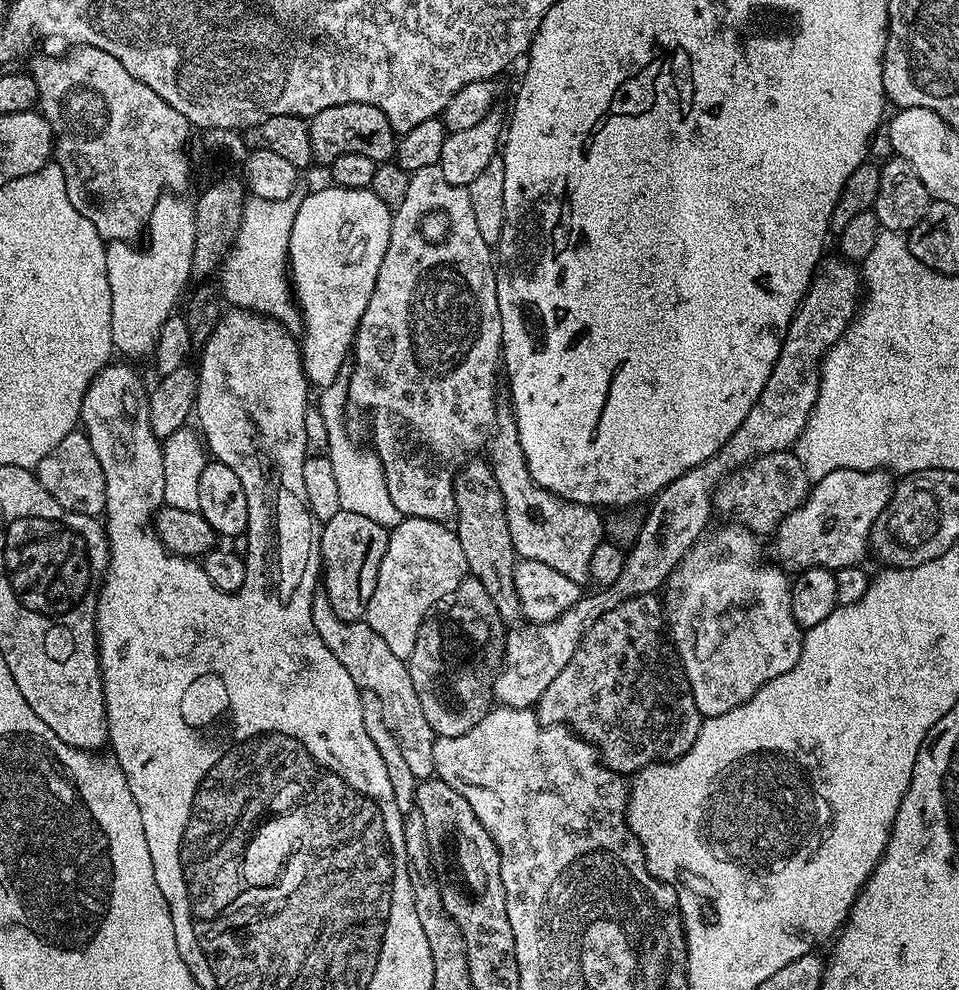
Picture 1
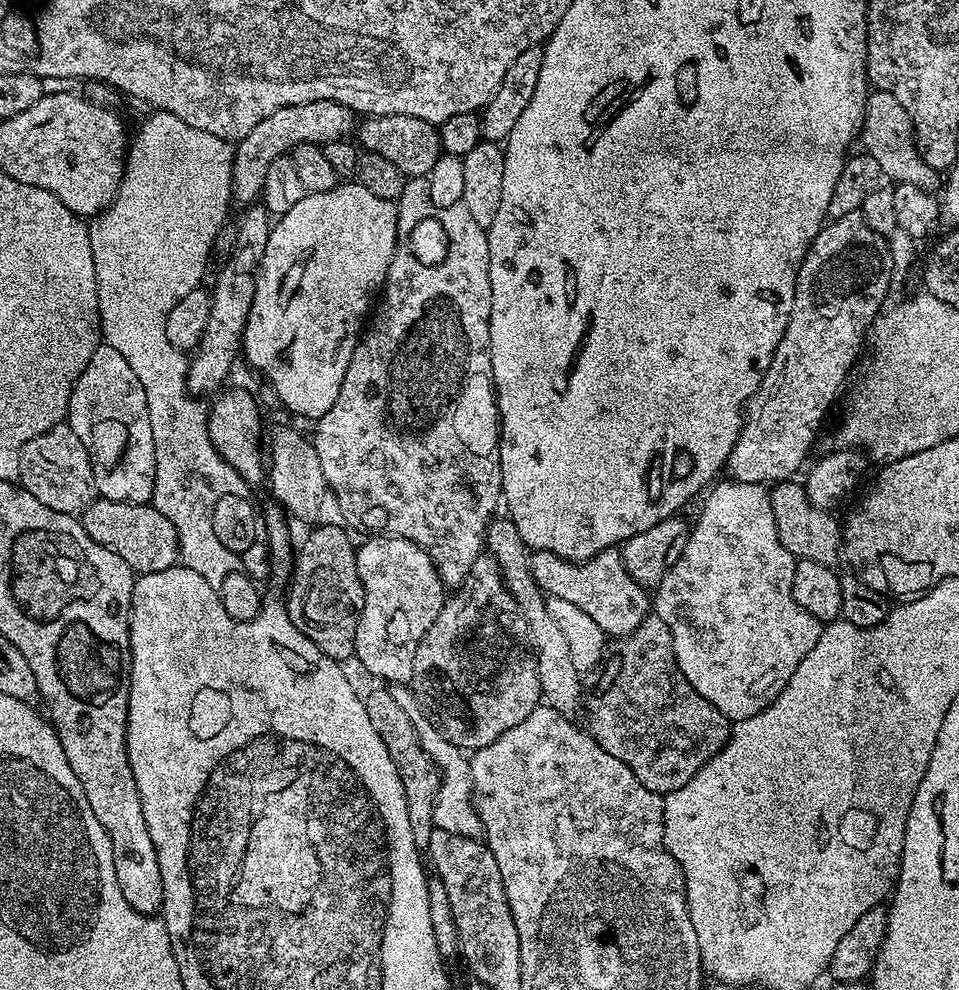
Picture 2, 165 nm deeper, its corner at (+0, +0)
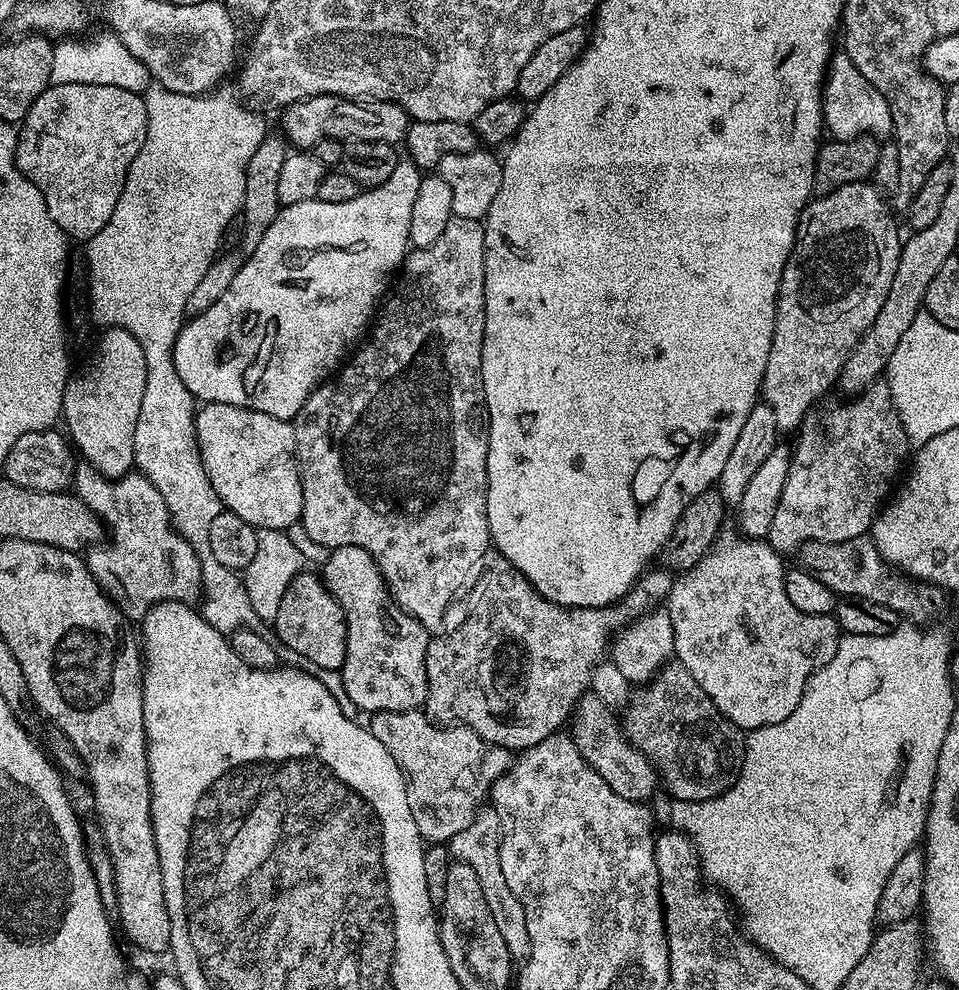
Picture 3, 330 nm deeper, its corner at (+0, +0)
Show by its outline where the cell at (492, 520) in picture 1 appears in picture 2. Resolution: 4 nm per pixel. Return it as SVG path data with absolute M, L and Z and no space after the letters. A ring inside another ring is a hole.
M510 518L493 519L488 525L488 535L486 537L486 552L496 559L500 567L500 573L504 575L504 584L510 590L510 594L516 599L516 605L524 613L524 620L528 623L528 634L530 637L531 647L534 649L536 657L536 673L540 683L541 697L546 701L547 707L558 710L558 714L572 718L575 712L582 708L582 696L580 700L580 678L582 672L575 668L573 656L570 654L569 643L562 632L561 627L551 618L550 612L545 604L545 593L541 592L540 587L534 582L532 577L532 561L530 559L530 549L527 544L522 542L522 534L518 534L518 526Z

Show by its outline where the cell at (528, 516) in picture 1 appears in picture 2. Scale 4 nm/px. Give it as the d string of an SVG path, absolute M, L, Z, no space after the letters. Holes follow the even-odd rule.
M619 547L603 548L597 556L579 562L563 560L554 552L537 550L531 553L530 559L532 577L541 592L574 602L598 622L608 638L629 636L650 615L649 593L638 582L634 582L634 578L630 578L620 557Z

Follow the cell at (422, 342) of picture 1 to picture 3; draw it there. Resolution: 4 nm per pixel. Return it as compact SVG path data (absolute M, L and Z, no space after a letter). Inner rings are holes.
M456 220L454 226L449 227L447 233L438 238L438 242L434 242L426 249L417 251L415 255L417 262L424 264L424 276L412 276L404 285L399 285L395 291L400 296L400 300L393 300L390 296L387 297L392 301L392 308L381 307L379 309L378 315L375 317L374 323L370 328L370 339L351 357L353 360L350 361L349 364L347 361L347 363L335 373L334 378L321 384L316 391L310 394L310 398L306 398L306 406L302 406L302 410L298 410L298 414L294 421L294 427L296 430L296 463L300 466L300 481L302 482L304 498L300 520L304 525L306 534L309 535L309 538L312 539L314 543L321 544L322 547L329 550L341 548L342 546L362 546L362 550L366 550L374 558L374 562L378 566L378 570L384 579L384 586L388 589L391 603L400 607L406 615L414 617L430 634L436 634L439 633L436 631L444 624L444 615L447 614L448 607L452 604L452 599L459 594L460 587L468 580L468 575L470 575L476 567L478 567L477 569L481 567L484 555L490 550L490 541L492 538L488 519L486 518L486 490L488 489L488 479L486 478L486 454L488 453L488 441L486 439L486 428L482 423L482 393L480 390L482 342L484 341L484 230L481 221Z

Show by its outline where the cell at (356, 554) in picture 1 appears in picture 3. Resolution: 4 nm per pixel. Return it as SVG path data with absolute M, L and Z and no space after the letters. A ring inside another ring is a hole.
M303 570L290 582L289 589L279 603L274 619L276 636L296 656L309 660L316 670L339 673L346 658L346 618L339 602L319 575Z

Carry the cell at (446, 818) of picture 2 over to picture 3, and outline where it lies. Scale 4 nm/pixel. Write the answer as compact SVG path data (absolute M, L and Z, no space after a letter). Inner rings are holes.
M481 807L476 813L476 820L466 826L450 842L450 852L459 863L470 866L474 874L478 874L478 882L482 882L482 894L486 894L486 906L490 906L490 914L494 914L494 922L501 932L506 946L510 950L513 961L523 962L530 954L530 930L526 930L526 910L522 910L522 902L514 898L514 890L506 886L506 877L502 874L502 858L500 857L500 819L495 808Z

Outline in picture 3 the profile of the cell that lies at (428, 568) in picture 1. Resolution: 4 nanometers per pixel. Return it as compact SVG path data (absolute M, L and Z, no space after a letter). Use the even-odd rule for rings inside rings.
M342 546L341 548L333 548L328 553L328 560L322 564L322 579L332 597L342 606L344 617L346 618L346 658L344 659L344 667L340 669L338 675L345 686L345 694L347 703L352 703L354 707L361 708L367 714L375 714L377 712L410 712L419 709L423 705L426 698L426 690L428 683L426 682L426 650L428 649L428 641L430 633L425 630L419 622L412 616L406 615L404 611L396 604L390 602L388 589L384 586L384 579L378 570L378 566L374 562L374 558L366 550L362 550L362 546Z

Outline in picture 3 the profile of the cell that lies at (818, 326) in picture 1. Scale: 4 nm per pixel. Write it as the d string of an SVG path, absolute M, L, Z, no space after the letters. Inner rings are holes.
M868 180L850 182L850 186L842 186L828 196L820 196L813 199L804 207L804 213L800 216L796 245L792 248L792 253L782 270L782 278L780 279L780 289L776 299L774 342L770 346L770 358L766 362L766 374L764 375L764 386L762 389L763 403L768 404L770 410L774 412L776 427L781 433L795 433L800 425L804 423L804 417L813 411L812 404L817 403L816 405L819 405L821 403L819 400L831 388L834 388L834 385L840 379L842 366L846 366L846 358L850 358L850 350L854 350L854 346L858 346L858 342L862 338L862 334L866 334L870 322L874 322L874 318L878 318L878 310L882 310L882 302L886 302L886 294L890 294L890 282L894 282L894 270L898 270L902 235L900 236L899 230L896 229L896 220L892 217L893 209L890 207L890 204L890 209L888 209L888 204L884 201L883 195L885 196L885 193L875 183Z

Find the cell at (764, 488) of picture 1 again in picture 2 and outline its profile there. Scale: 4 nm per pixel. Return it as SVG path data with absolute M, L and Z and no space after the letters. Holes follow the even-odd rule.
M795 479L782 480L771 485L768 497L774 510L774 526L778 530L778 542L801 560L835 565L842 556L842 526L831 511L816 508L810 502L808 489Z

